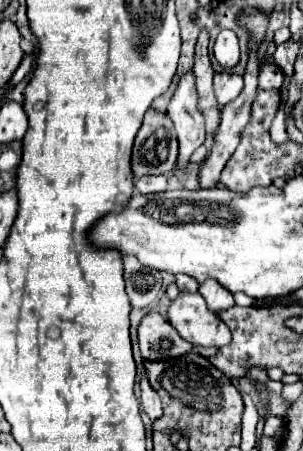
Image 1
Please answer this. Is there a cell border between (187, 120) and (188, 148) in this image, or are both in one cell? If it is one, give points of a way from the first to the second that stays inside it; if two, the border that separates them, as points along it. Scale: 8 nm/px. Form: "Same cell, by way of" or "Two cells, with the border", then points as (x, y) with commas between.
Same cell, by way of (184, 134)

